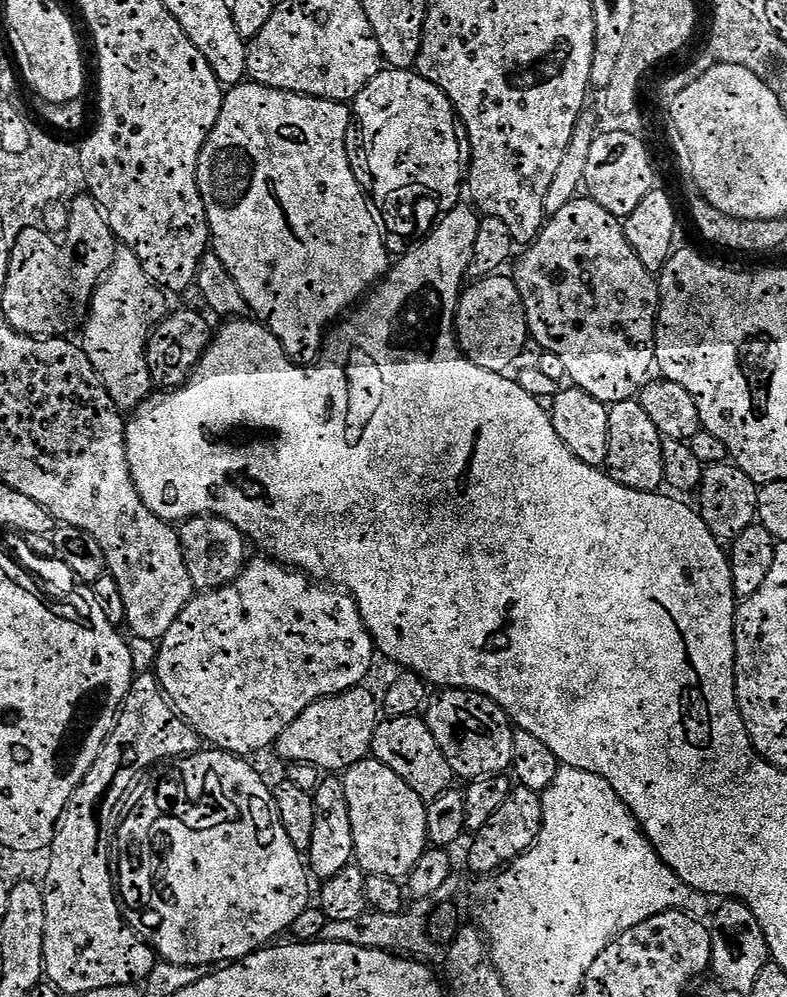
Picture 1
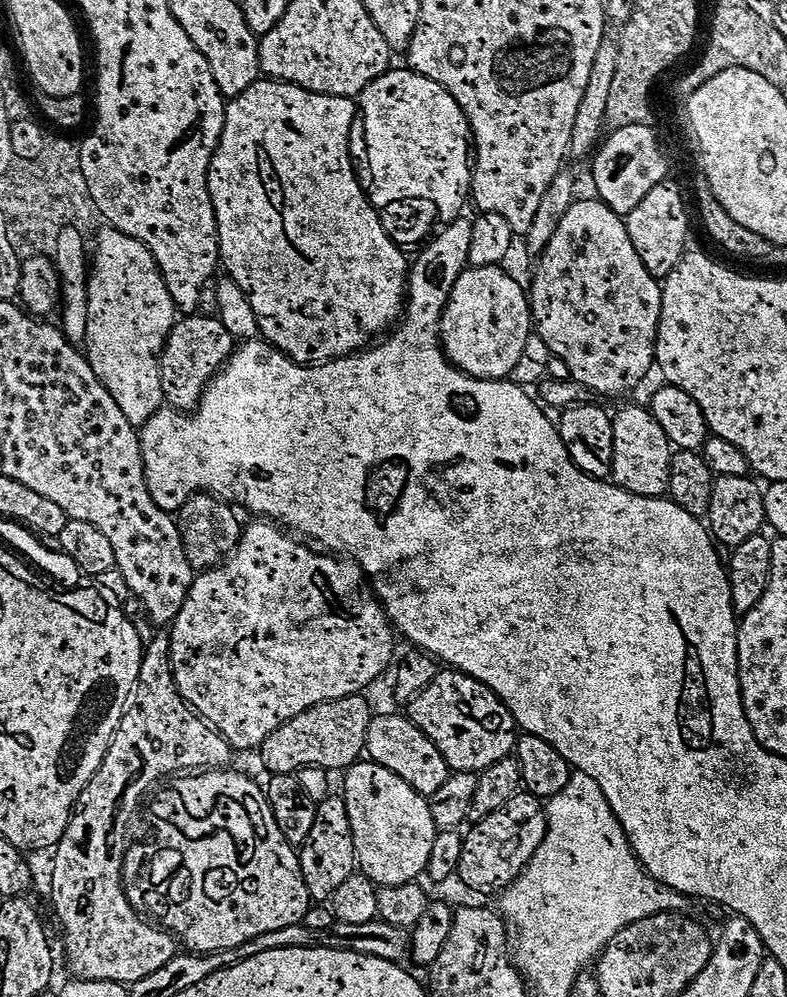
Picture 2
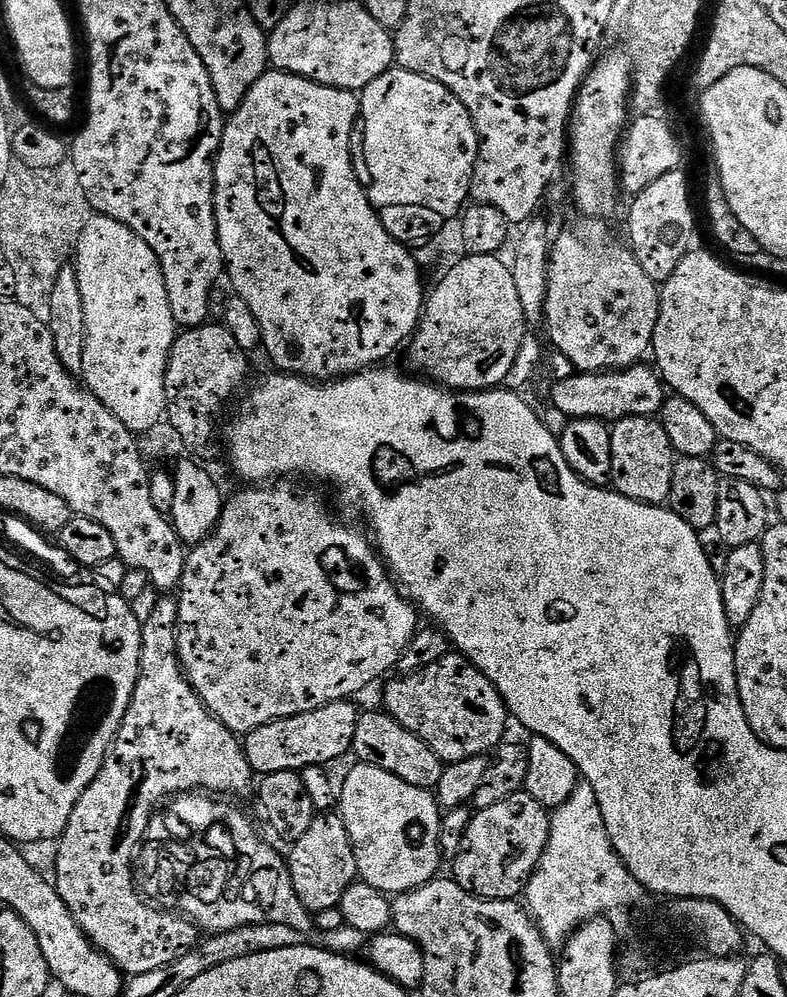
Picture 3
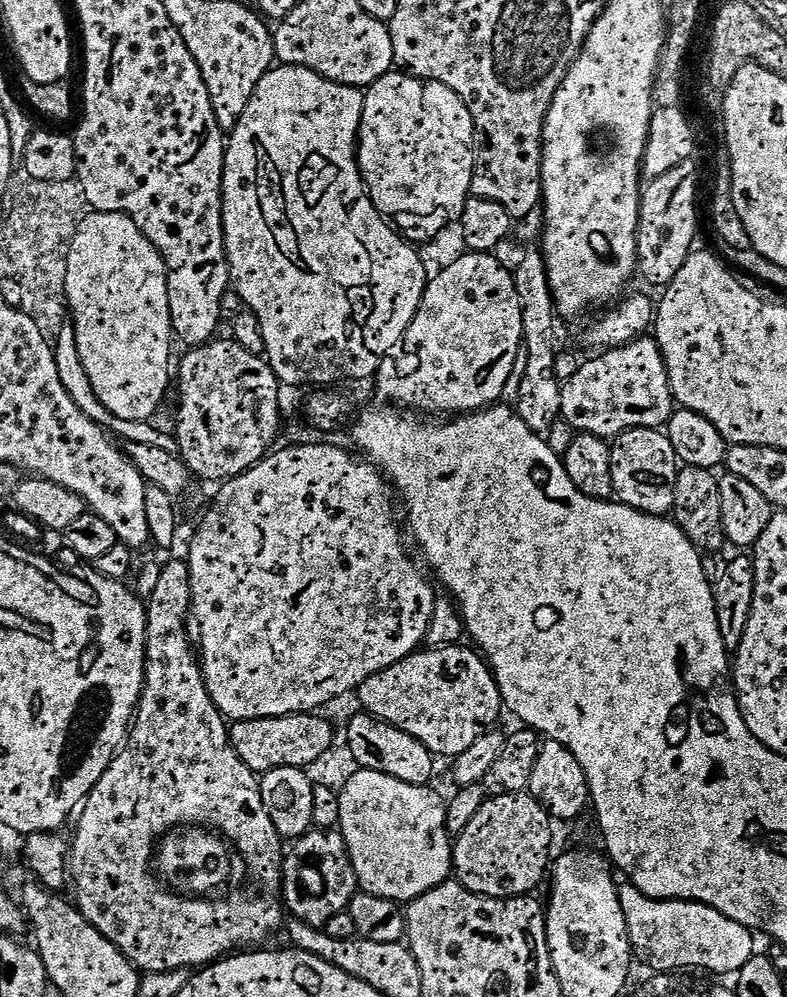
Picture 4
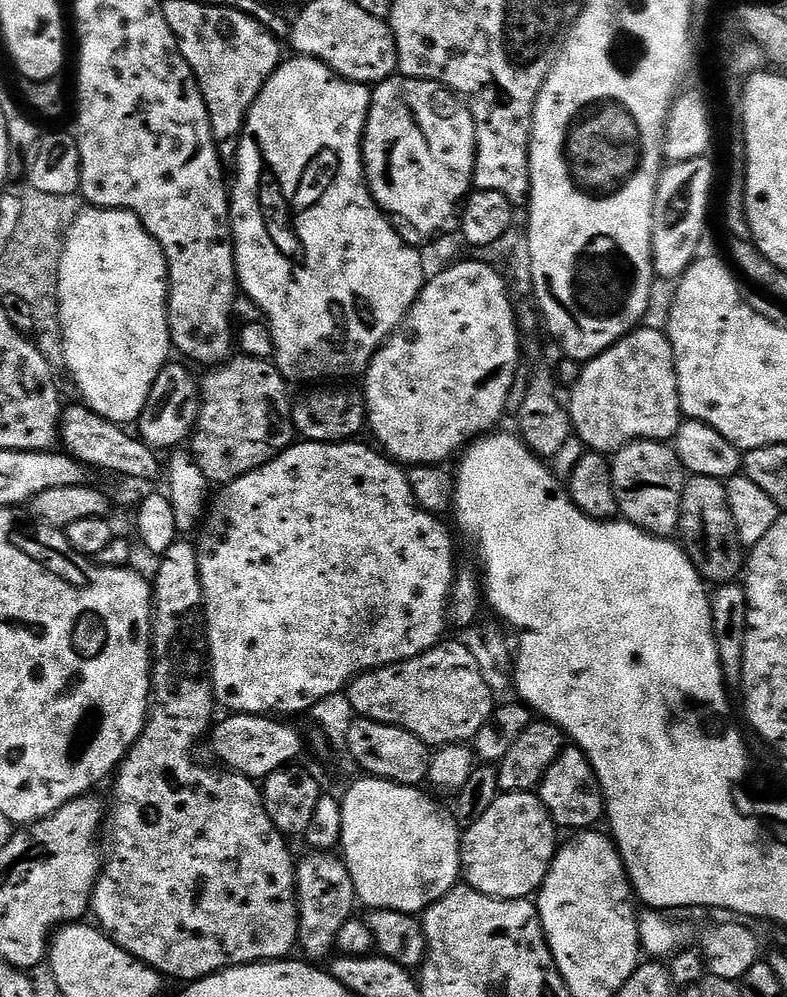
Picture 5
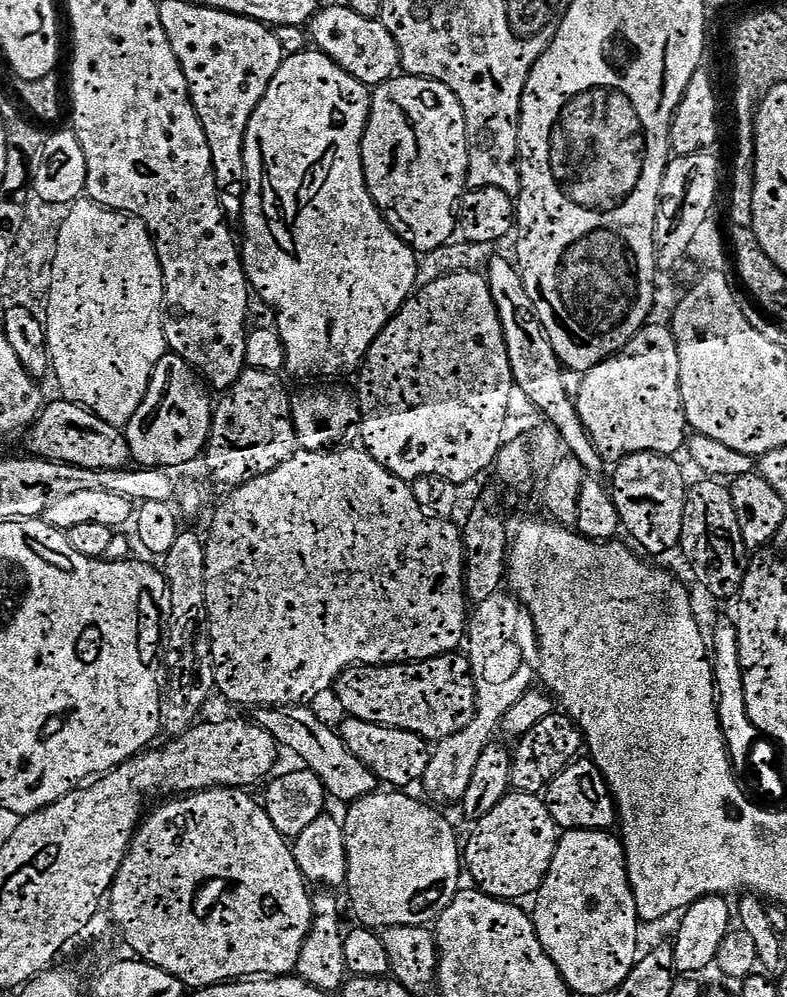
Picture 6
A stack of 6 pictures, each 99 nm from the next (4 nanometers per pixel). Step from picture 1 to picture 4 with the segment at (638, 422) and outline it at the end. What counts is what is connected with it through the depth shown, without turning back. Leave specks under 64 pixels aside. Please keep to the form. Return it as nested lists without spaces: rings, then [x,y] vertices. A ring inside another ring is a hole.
[[[658,428],[626,430],[615,437],[612,444],[610,474],[615,499],[639,512],[667,517],[674,506],[674,490],[681,467],[667,431]]]

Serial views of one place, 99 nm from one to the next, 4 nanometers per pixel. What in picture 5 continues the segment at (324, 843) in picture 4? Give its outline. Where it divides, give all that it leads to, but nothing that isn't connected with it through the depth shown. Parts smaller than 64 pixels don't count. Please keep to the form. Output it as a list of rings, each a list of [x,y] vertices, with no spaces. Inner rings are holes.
[[[315,850],[307,854],[309,856],[301,860],[299,857],[296,864],[296,914],[300,917],[298,948],[305,952],[305,957],[320,962],[328,951],[335,949],[338,932],[342,924],[354,916],[358,901],[350,870],[339,855]]]

